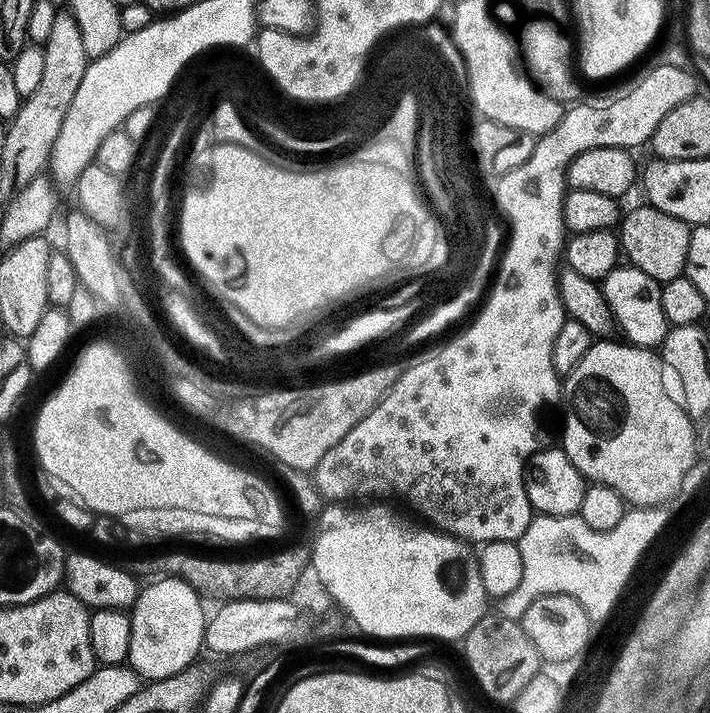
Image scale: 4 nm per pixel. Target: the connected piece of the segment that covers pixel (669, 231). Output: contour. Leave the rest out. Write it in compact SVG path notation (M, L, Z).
M641 203L641 208L632 208L623 213L618 225L620 251L623 259L642 274L650 274L658 283L665 284L684 275L686 254L690 254L690 234L693 225L682 222L651 204Z

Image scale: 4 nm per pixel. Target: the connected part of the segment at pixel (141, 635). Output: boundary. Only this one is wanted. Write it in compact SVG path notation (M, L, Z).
M177 576L165 577L160 582L148 582L141 587L138 598L132 603L130 609L130 648L127 657L127 663L137 676L148 682L162 680L197 663L196 655L204 648L206 623L206 610L202 606L201 597L201 593Z

